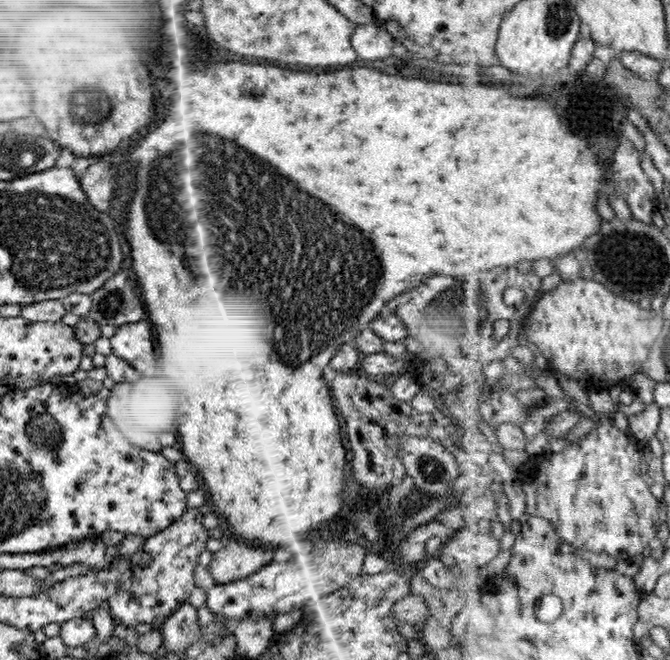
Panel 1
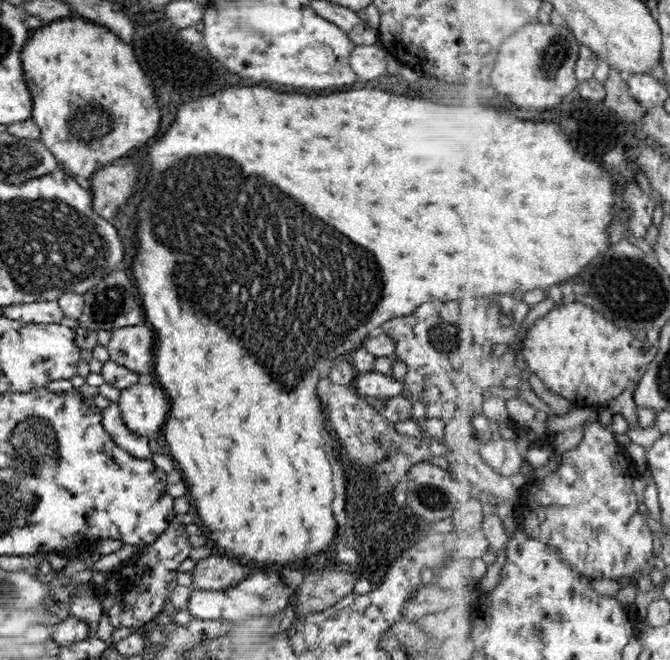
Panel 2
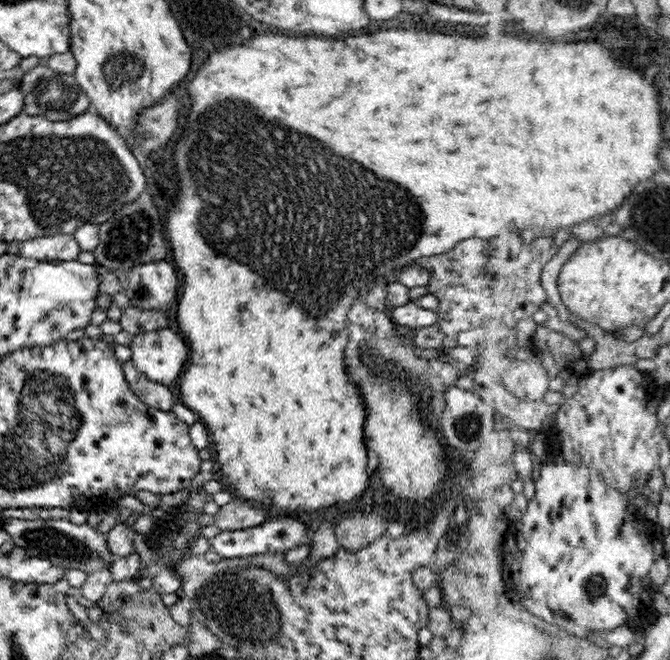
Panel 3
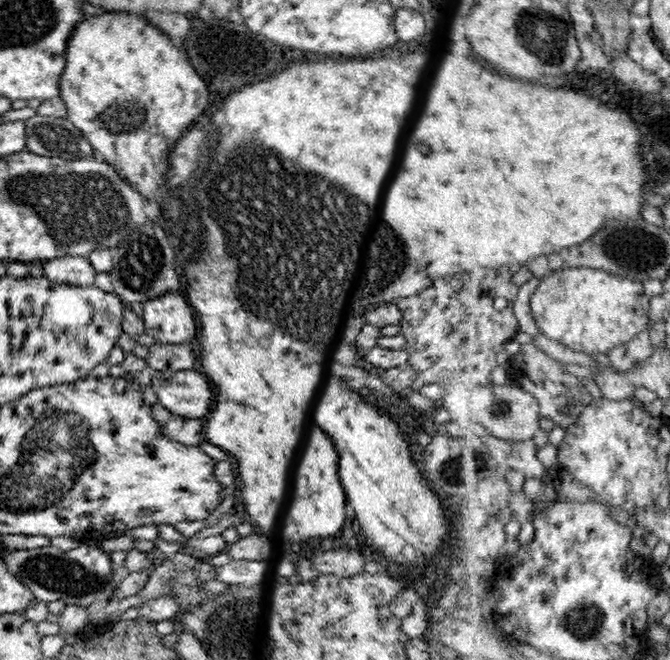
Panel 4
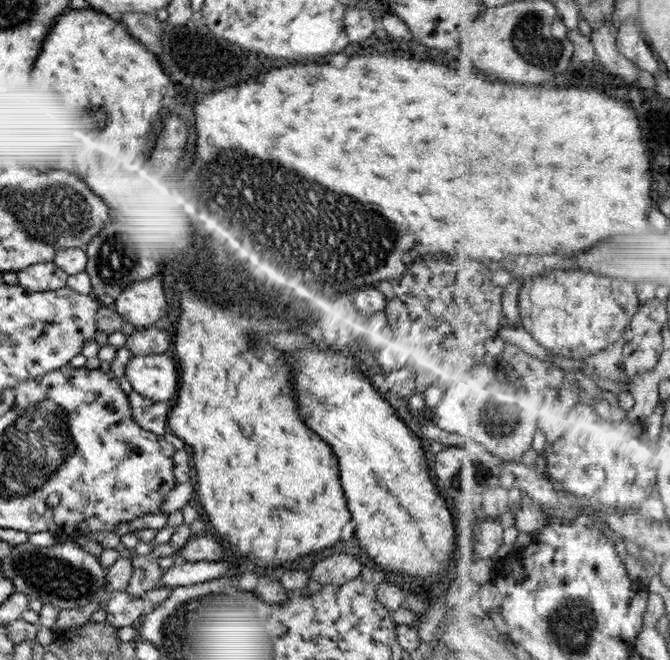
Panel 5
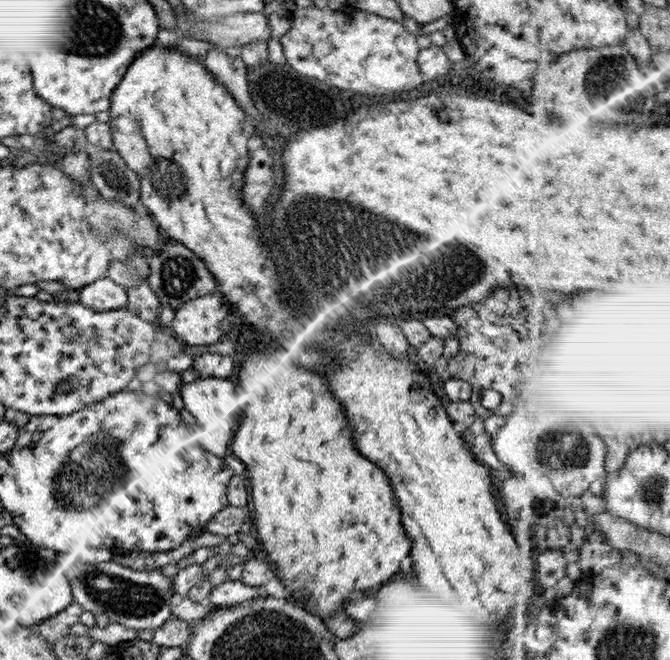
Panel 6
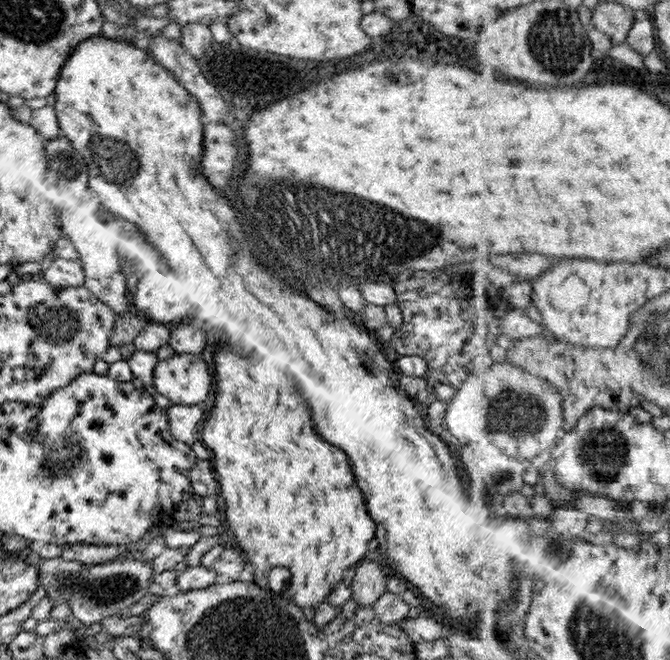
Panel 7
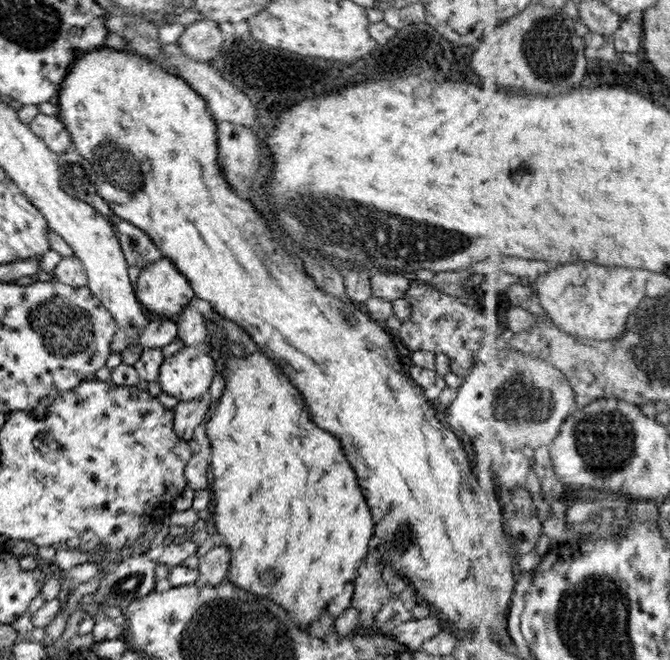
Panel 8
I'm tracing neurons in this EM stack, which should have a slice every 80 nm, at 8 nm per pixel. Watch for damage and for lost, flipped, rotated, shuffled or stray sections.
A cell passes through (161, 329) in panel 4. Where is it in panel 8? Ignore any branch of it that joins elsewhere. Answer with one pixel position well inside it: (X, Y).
(160, 289)

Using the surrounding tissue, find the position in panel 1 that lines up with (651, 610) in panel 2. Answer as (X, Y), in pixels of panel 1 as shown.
(662, 583)

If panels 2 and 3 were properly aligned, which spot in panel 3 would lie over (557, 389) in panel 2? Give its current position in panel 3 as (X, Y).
(585, 321)

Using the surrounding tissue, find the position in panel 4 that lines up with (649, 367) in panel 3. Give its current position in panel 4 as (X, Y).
(647, 398)

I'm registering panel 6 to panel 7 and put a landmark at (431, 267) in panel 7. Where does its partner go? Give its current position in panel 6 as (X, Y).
(489, 295)

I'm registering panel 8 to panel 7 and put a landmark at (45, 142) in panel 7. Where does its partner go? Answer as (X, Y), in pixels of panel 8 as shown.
(46, 148)

